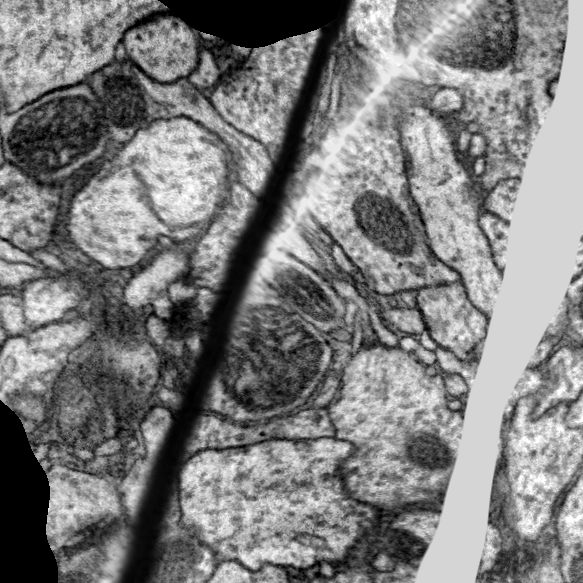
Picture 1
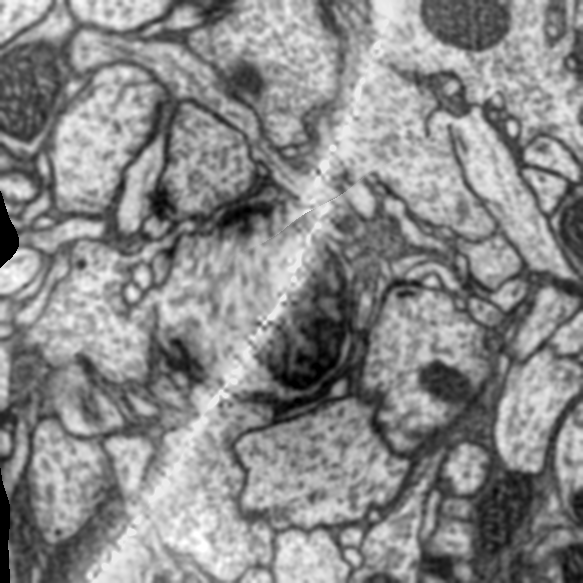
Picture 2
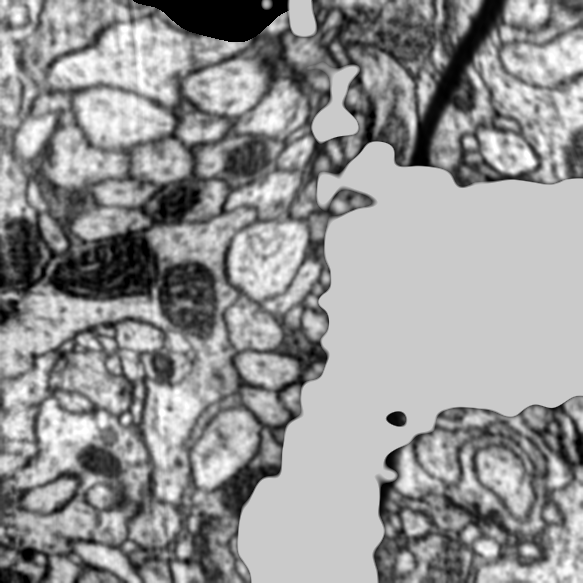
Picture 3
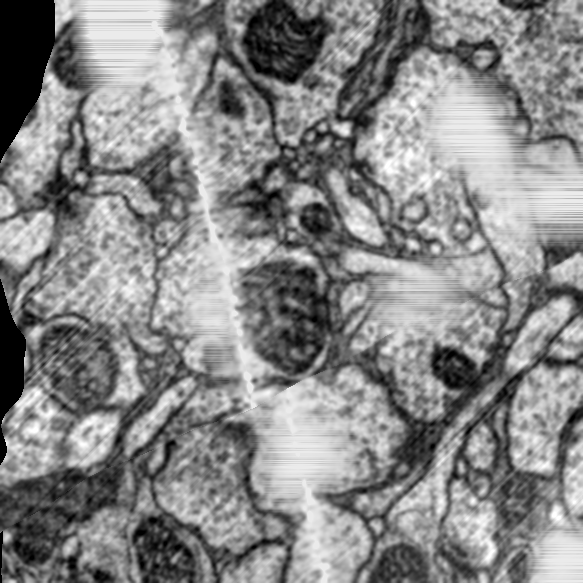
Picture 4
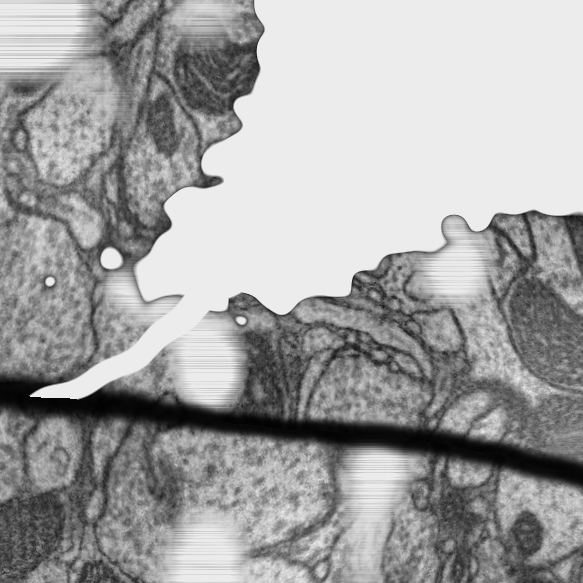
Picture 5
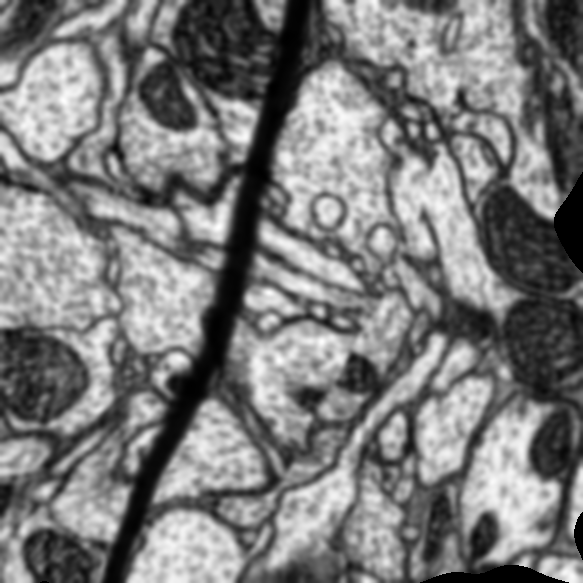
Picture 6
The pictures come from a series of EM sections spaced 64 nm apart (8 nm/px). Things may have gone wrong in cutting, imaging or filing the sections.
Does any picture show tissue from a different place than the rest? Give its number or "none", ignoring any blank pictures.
3

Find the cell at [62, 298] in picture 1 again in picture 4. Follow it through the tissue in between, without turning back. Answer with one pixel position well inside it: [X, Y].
[17, 243]

